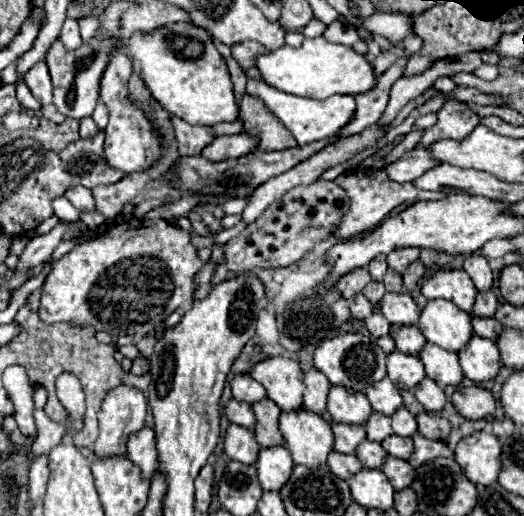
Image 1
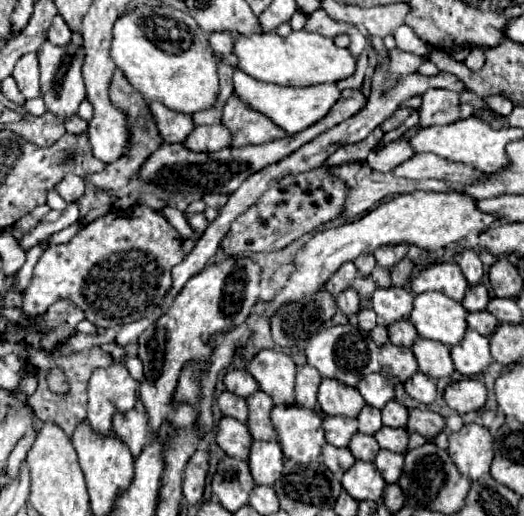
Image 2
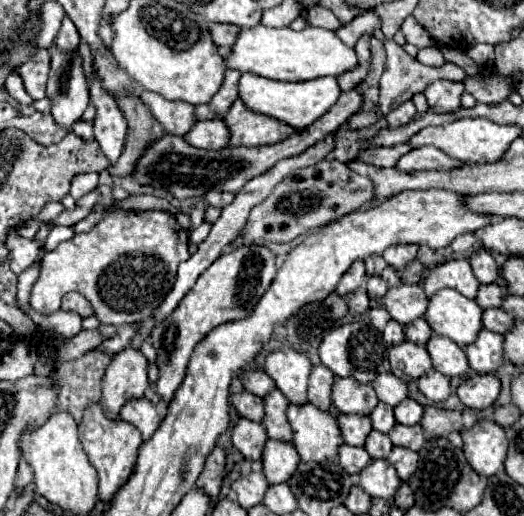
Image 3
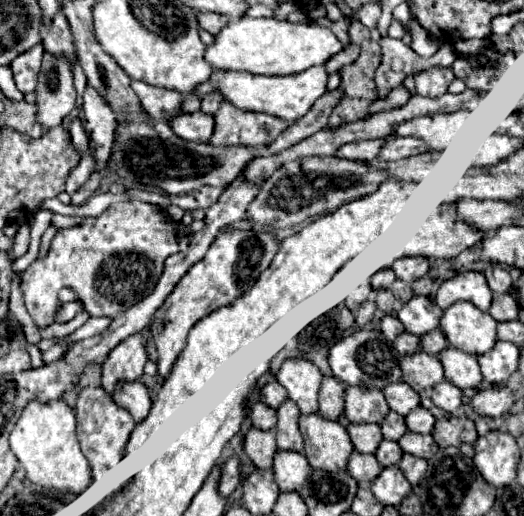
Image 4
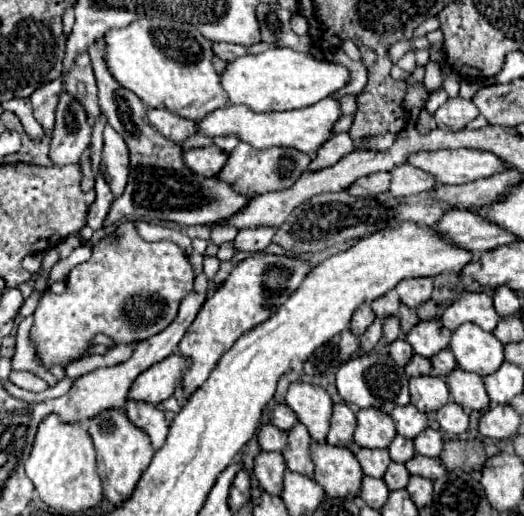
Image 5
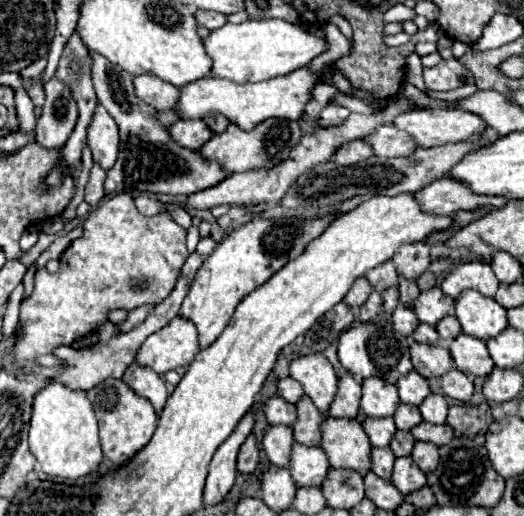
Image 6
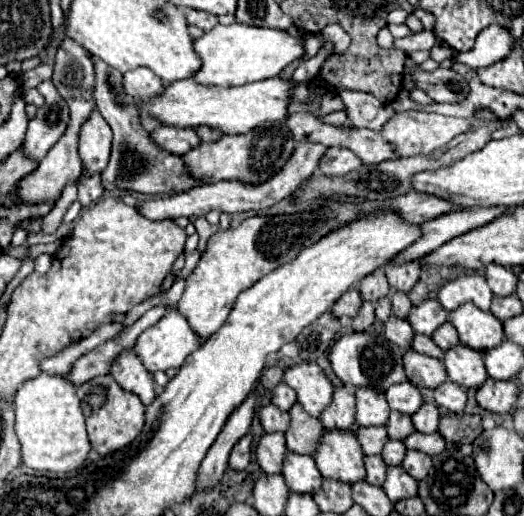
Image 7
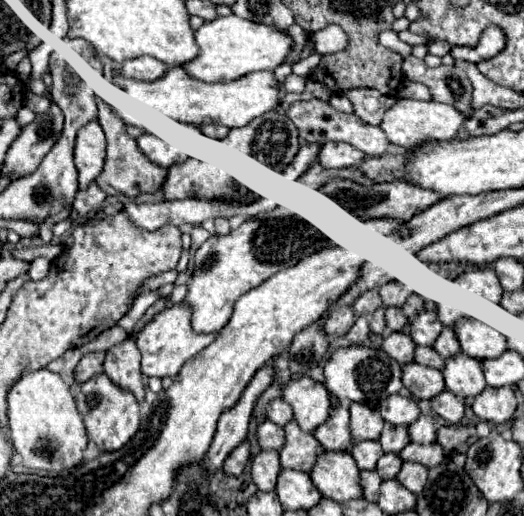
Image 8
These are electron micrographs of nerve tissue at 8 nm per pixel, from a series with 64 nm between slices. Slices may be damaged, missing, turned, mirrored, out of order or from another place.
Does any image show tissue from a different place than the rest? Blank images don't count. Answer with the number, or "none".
none

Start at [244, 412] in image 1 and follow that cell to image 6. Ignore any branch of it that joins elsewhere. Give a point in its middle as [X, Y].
[277, 411]

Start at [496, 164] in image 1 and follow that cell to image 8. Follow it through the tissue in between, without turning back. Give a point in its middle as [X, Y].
[411, 122]

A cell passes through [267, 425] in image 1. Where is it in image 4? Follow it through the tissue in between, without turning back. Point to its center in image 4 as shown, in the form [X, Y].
[288, 438]

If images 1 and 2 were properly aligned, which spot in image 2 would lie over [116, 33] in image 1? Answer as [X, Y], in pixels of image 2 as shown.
[103, 23]

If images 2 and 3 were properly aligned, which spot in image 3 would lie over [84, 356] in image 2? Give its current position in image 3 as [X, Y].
[93, 353]

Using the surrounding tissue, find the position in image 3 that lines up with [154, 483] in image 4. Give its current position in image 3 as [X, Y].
[148, 477]

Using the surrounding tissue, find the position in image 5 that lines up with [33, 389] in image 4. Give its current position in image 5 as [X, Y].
[48, 418]

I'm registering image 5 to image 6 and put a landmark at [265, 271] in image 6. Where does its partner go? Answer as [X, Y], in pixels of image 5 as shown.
[269, 301]

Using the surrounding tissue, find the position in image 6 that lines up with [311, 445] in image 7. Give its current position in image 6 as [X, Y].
[323, 440]

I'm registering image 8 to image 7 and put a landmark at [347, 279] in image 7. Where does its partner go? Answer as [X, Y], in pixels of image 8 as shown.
[340, 289]

